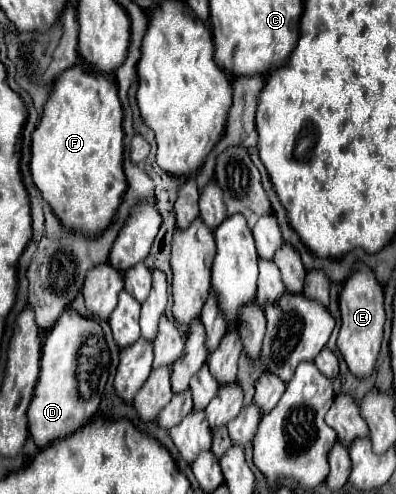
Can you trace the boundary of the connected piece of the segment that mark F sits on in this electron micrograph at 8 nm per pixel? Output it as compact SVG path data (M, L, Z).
M84 62L62 72L52 86L52 92L44 104L44 114L32 134L30 174L34 186L42 194L42 200L52 208L64 228L78 230L82 234L102 234L102 230L110 226L122 194L128 188L122 170L122 140L122 106L118 100L116 82Z

